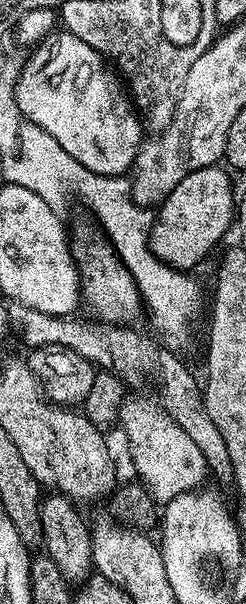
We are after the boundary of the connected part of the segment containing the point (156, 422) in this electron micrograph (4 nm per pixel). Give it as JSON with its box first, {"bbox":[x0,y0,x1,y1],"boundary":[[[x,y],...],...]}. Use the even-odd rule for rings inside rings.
{"bbox":[119,395,210,502],"boundary":[[[129,395],[120,411],[119,427],[132,447],[132,464],[139,479],[153,500],[167,502],[187,492],[195,492],[210,473],[202,450],[190,442],[190,434],[174,422],[174,418],[155,399],[148,396]],[[200,484],[200,485],[199,485]]]}

